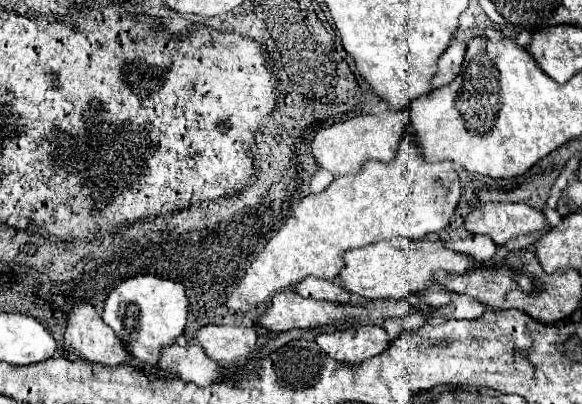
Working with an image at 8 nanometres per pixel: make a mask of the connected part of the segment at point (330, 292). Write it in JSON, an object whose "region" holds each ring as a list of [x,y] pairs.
{"region":[[[314,276],[304,278],[294,292],[298,292],[304,298],[314,298],[314,300],[326,300],[334,304],[348,304],[350,302],[350,290],[342,288],[338,282],[328,282],[328,280],[318,280]]]}

